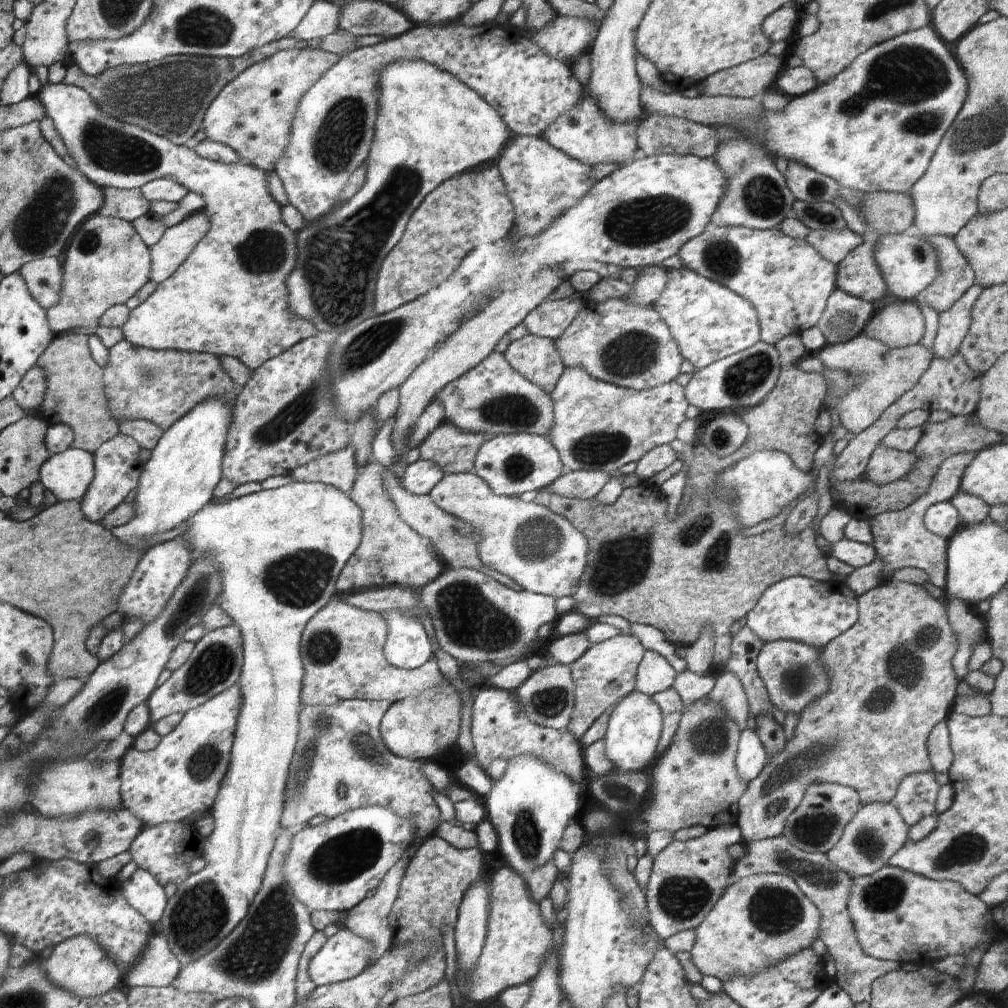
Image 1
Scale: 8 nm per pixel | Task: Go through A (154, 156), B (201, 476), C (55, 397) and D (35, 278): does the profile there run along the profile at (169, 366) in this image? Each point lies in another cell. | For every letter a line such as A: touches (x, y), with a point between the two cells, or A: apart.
A: touches (170, 348)
B: touches (195, 407)
C: touches (106, 398)
D: apart

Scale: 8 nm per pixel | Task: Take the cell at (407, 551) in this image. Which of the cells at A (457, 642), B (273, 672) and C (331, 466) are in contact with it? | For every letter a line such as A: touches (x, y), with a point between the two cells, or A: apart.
A: touches (433, 579)
B: touches (357, 545)
C: touches (354, 480)

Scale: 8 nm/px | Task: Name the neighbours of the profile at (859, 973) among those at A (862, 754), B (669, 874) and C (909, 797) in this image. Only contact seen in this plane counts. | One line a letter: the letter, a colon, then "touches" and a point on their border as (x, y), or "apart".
A: touches (762, 839)
B: touches (731, 872)
C: apart

